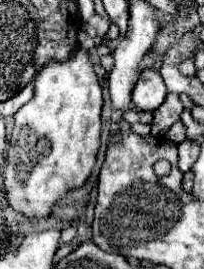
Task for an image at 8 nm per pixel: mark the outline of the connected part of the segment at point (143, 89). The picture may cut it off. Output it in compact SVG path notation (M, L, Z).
M146 68L138 76L138 82L136 82L134 90L132 90L132 100L134 100L136 108L154 112L164 102L166 94L168 92L166 92L162 76L156 70Z

